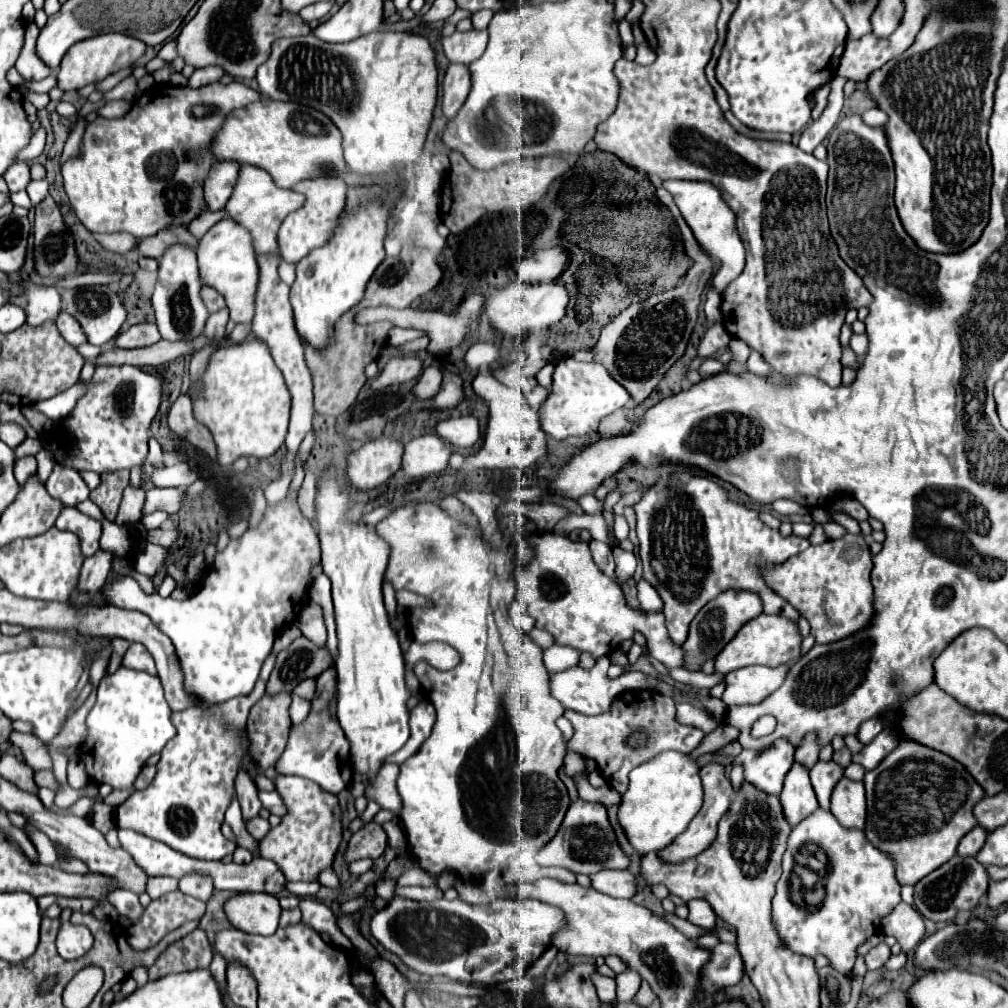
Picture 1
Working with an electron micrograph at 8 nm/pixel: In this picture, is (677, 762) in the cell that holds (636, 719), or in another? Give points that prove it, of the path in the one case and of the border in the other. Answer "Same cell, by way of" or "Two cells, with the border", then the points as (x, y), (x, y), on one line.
Two cells, with the border (621, 796), (624, 796), (624, 793), (627, 791), (630, 771), (638, 767), (638, 765), (643, 765), (652, 757), (664, 751), (672, 750), (691, 754)

